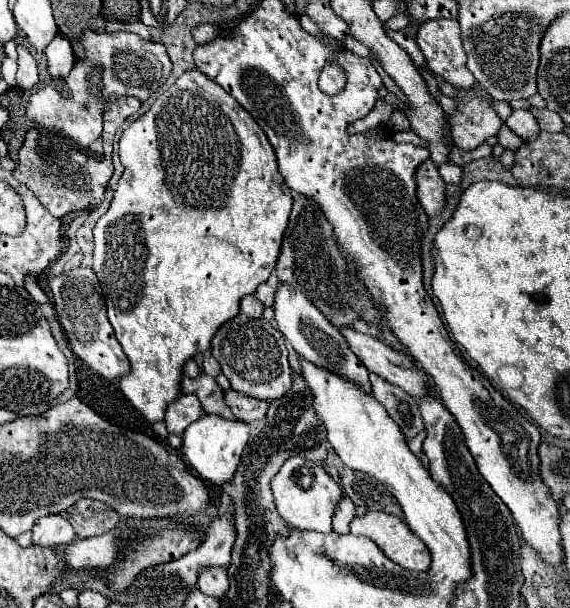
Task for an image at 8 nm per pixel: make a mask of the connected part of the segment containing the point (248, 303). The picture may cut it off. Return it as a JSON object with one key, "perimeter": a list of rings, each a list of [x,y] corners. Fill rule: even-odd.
{"perimeter":[[[246,295],[240,303],[240,311],[246,313],[248,317],[252,317],[252,319],[260,319],[262,311],[264,311],[264,305],[254,295]]]}

